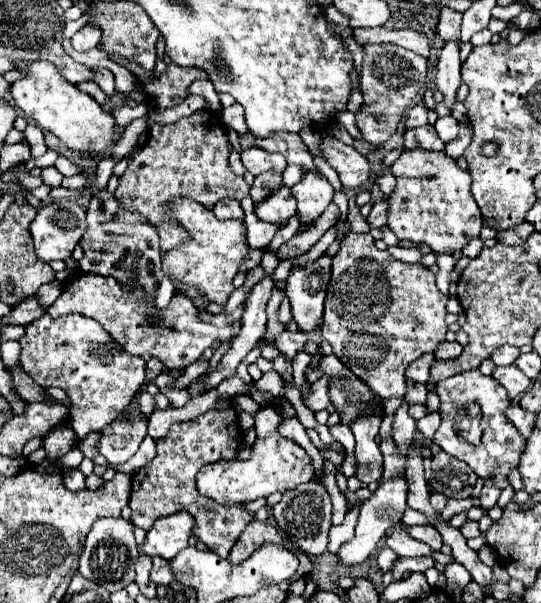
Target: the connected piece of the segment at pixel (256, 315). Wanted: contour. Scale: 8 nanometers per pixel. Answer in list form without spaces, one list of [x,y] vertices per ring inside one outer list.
[[[265,249],[265,255],[263,255],[263,259],[261,259],[261,267],[265,269],[265,277],[259,281],[259,283],[255,283],[253,285],[253,289],[251,289],[251,295],[247,297],[247,309],[245,309],[245,313],[243,313],[243,325],[241,325],[241,331],[239,331],[239,335],[231,341],[231,347],[229,347],[229,351],[223,355],[223,359],[221,359],[221,363],[217,365],[217,369],[209,375],[209,377],[199,377],[199,379],[195,379],[193,383],[191,383],[191,387],[187,389],[189,393],[191,393],[191,397],[197,397],[197,395],[201,395],[201,393],[205,393],[205,391],[209,391],[209,389],[213,389],[213,387],[217,387],[223,379],[227,379],[227,377],[233,377],[235,373],[237,373],[237,365],[247,357],[247,353],[257,345],[257,341],[261,341],[261,339],[265,339],[265,323],[267,323],[267,315],[265,315],[265,307],[267,307],[267,303],[269,303],[269,299],[271,299],[271,291],[273,291],[273,287],[275,287],[275,281],[273,281],[273,271],[275,271],[275,267],[279,265],[279,257],[275,255],[275,253],[271,253],[269,249]]]

